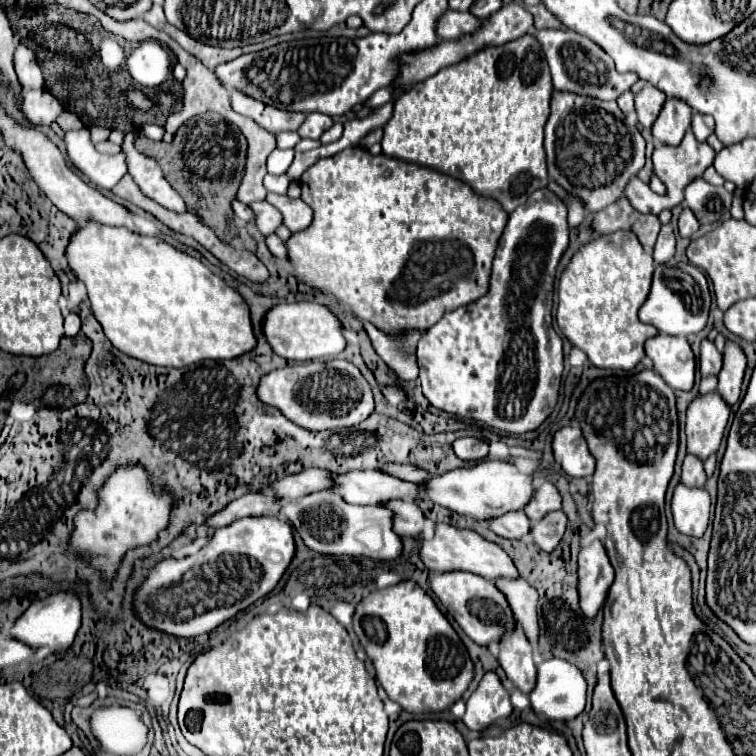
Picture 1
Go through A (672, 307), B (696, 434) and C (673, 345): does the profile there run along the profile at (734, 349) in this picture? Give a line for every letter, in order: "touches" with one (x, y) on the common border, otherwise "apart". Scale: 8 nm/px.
A: apart
B: touches (722, 398)
C: apart

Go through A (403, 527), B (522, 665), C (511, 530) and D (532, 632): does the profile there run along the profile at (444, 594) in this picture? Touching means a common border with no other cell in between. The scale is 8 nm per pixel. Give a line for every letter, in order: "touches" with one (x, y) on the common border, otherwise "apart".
A: apart
B: touches (508, 634)
C: apart
D: touches (507, 602)

